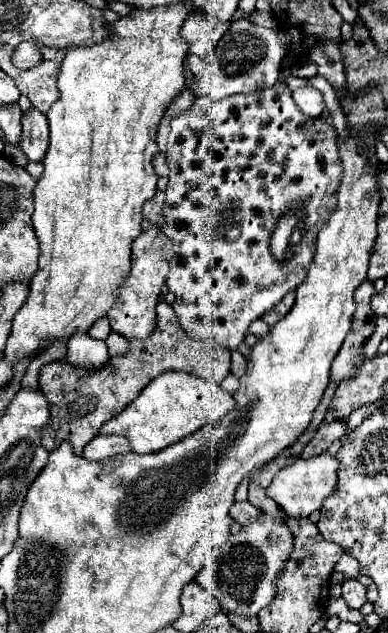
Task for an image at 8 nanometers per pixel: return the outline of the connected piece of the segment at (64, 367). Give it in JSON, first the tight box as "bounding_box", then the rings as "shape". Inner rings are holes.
{"bounding_box":[40,303,230,455],"shape":[[[158,303],[156,329],[146,339],[130,339],[124,355],[110,357],[106,365],[98,369],[86,369],[70,365],[68,361],[52,361],[40,369],[40,389],[50,405],[50,421],[42,429],[42,445],[52,451],[62,441],[70,441],[76,455],[88,441],[98,435],[98,429],[118,415],[140,391],[164,371],[186,371],[206,381],[220,383],[230,373],[230,351],[222,349],[214,341],[204,341],[188,335],[168,303]]]}

